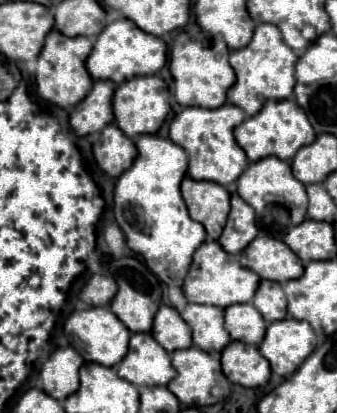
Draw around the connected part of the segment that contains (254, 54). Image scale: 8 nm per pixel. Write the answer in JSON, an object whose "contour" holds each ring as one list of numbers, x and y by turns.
{"contour":[[258,24,254,30,254,36,246,48,232,50,230,52,230,66,236,72,236,84,228,90,228,100,244,110,246,116,254,116,260,112,266,100,286,100,290,98,296,76,296,52,284,42,280,28,274,24]]}

